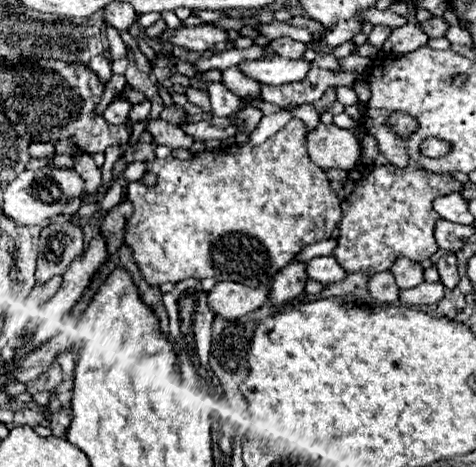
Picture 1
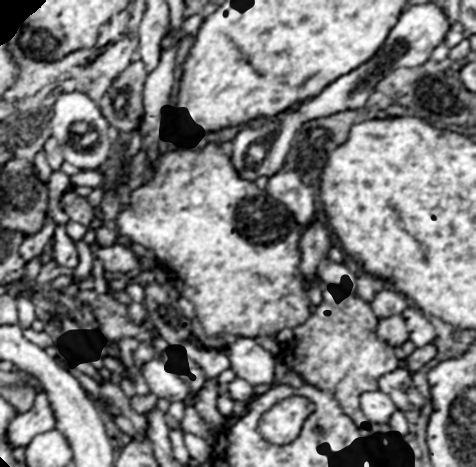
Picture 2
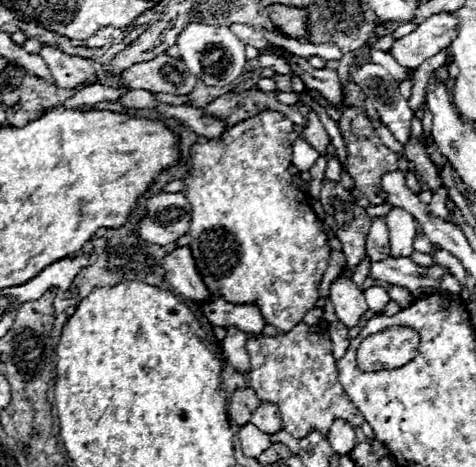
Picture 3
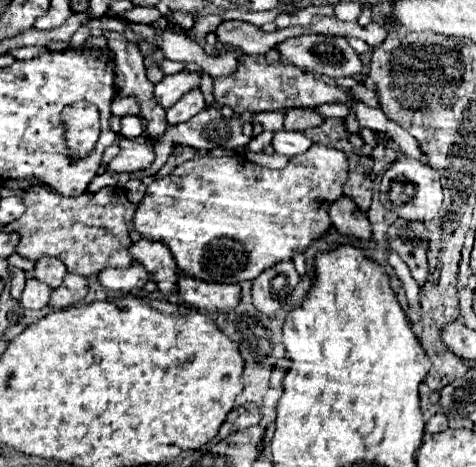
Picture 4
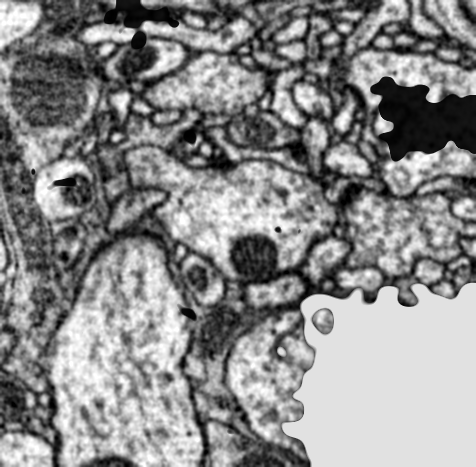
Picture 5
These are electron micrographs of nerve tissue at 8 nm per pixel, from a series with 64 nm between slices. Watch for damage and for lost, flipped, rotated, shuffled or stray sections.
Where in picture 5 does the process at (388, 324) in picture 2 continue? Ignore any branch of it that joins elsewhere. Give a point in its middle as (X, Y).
(430, 273)

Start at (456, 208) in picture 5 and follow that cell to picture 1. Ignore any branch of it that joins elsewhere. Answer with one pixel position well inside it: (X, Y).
(454, 207)

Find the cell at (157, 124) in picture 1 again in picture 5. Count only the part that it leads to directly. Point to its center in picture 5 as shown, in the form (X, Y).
(167, 117)

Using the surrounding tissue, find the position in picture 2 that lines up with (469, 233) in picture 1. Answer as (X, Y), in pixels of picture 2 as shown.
(407, 399)

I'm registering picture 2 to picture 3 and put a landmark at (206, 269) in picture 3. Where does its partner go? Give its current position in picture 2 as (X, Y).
(283, 219)

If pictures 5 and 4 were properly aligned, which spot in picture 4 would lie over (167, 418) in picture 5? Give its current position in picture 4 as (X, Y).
(308, 418)

